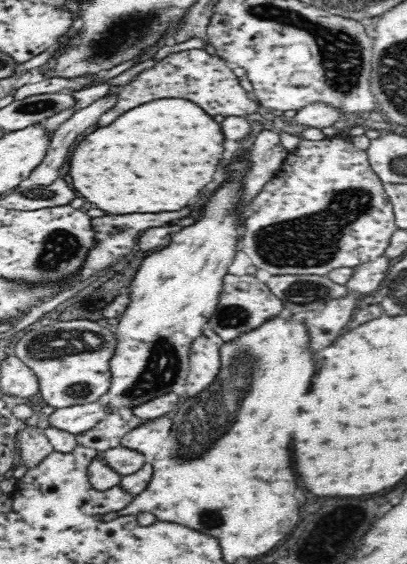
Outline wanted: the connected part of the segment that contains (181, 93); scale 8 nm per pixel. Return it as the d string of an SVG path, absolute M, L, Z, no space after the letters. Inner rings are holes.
M192 48L186 51L170 53L153 67L143 69L125 84L117 96L113 109L99 117L99 125L105 127L113 123L121 113L139 107L143 103L156 99L187 99L193 101L209 115L239 115L245 117L261 110L259 103L247 97L247 91L239 86L239 78L232 72L232 66L221 57L209 54L204 48Z

